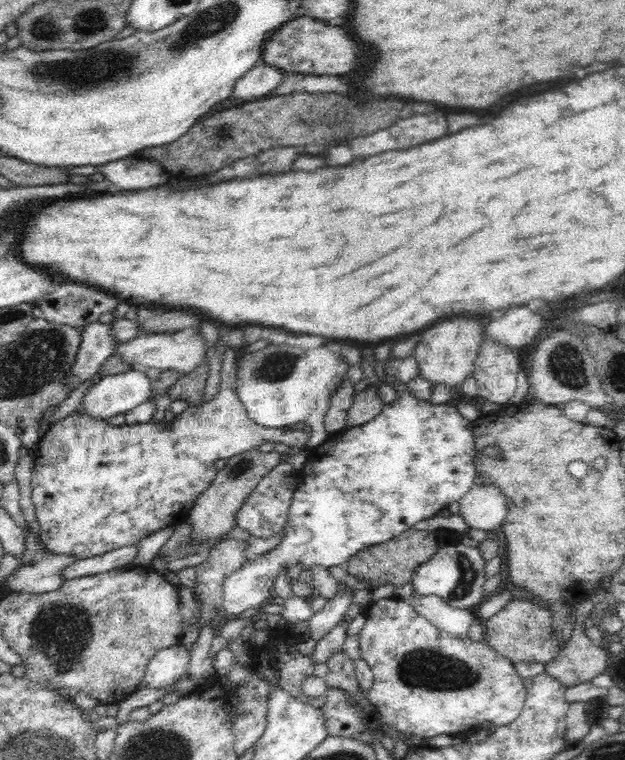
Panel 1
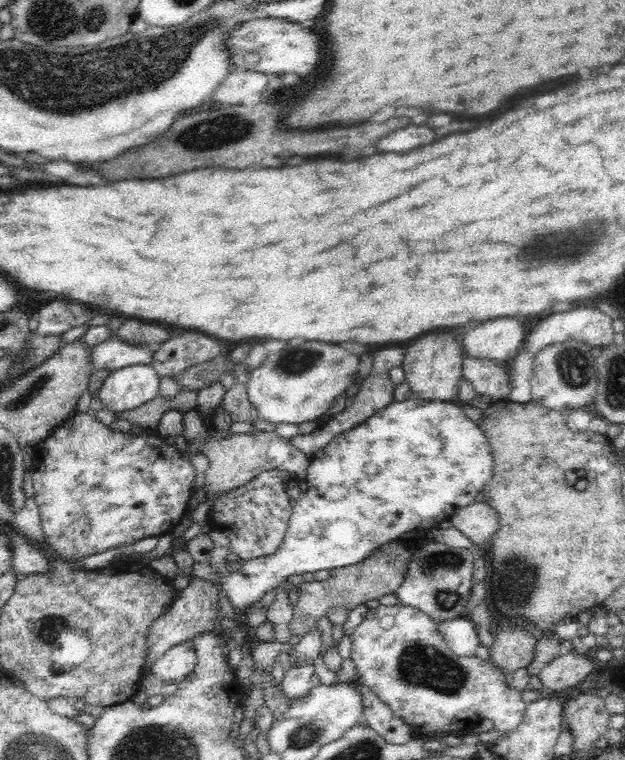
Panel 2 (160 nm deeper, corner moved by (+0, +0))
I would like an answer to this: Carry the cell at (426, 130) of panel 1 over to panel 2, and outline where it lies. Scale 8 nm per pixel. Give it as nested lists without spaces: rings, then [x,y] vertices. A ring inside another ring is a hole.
[[[406,126],[402,130],[396,130],[396,132],[382,138],[376,144],[376,148],[378,148],[378,152],[406,154],[408,150],[432,144],[434,140],[436,140],[436,136],[428,126]]]

